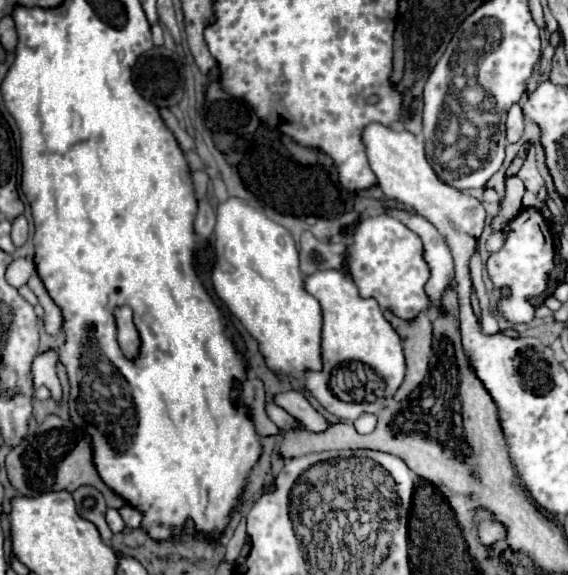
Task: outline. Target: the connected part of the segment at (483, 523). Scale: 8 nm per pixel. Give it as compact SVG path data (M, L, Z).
M478 510L476 526L478 526L478 540L486 546L492 546L496 540L504 536L504 528L490 518L488 510Z

